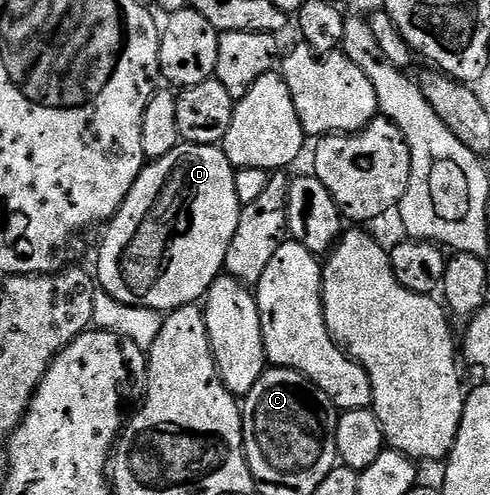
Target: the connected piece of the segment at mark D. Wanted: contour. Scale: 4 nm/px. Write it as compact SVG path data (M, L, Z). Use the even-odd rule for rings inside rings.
M178 144L177 148L172 149L167 155L150 160L146 164L139 179L135 179L135 187L131 187L127 199L121 204L113 220L104 226L105 238L101 241L101 250L97 253L97 269L95 268L95 280L98 286L105 289L107 295L111 295L111 299L115 299L119 303L127 303L131 307L147 307L162 315L184 305L200 302L208 293L213 280L222 276L227 247L231 247L231 238L235 236L235 227L239 227L239 215L242 208L239 203L239 195L235 195L235 170L225 152L216 145Z

